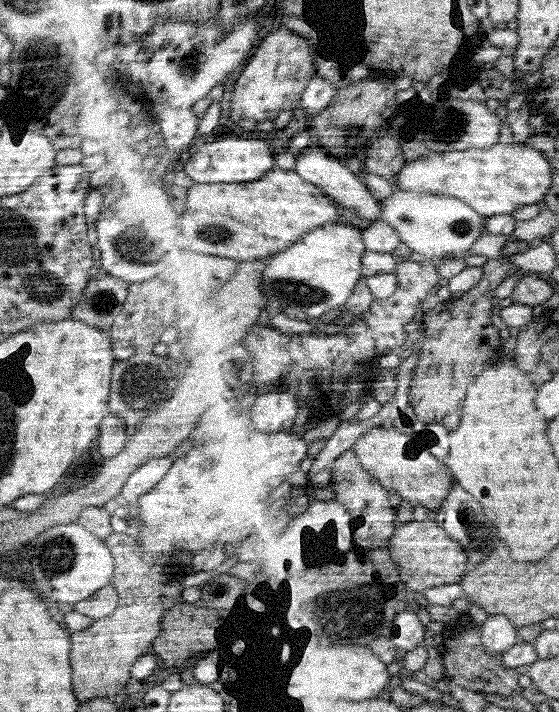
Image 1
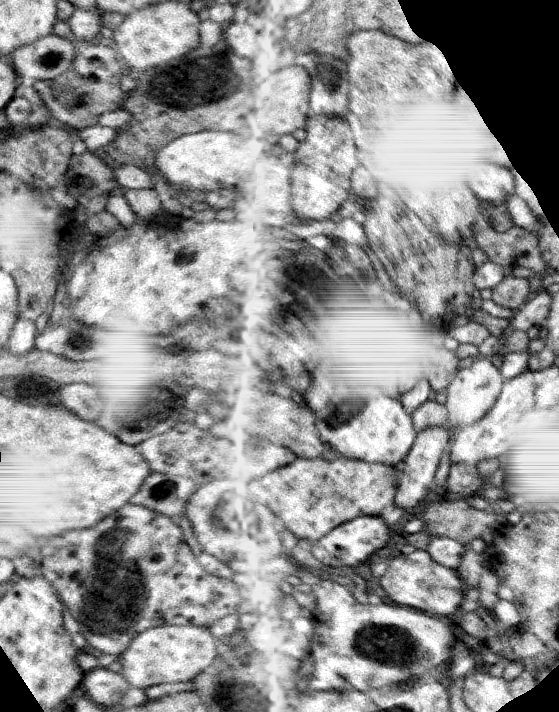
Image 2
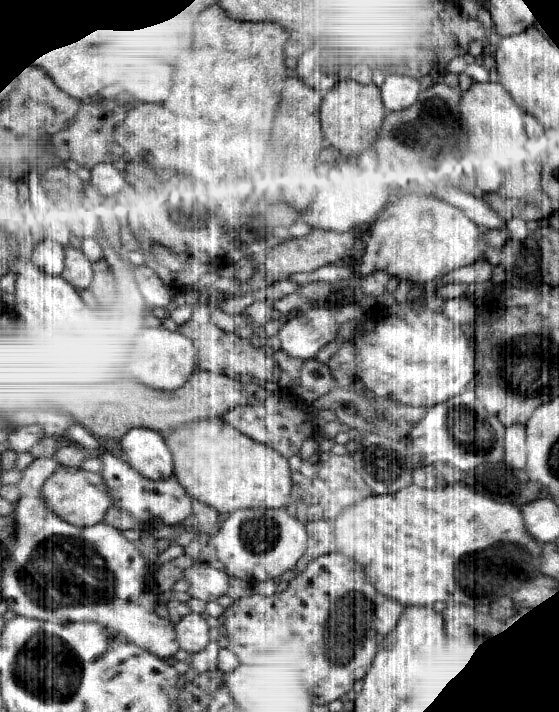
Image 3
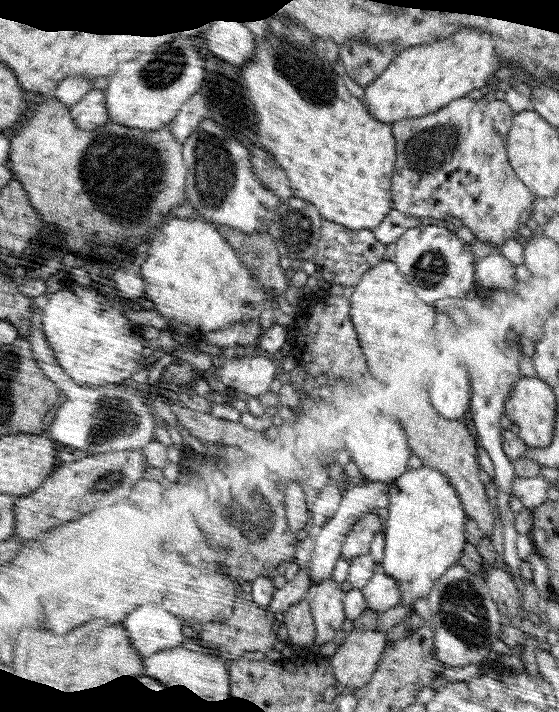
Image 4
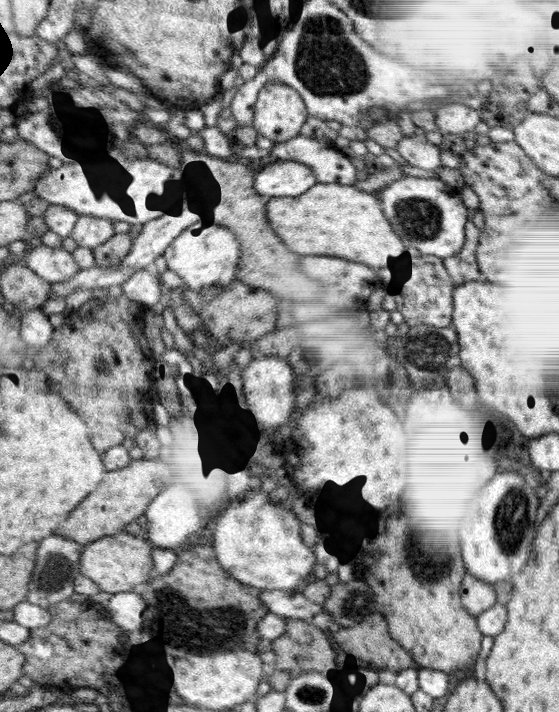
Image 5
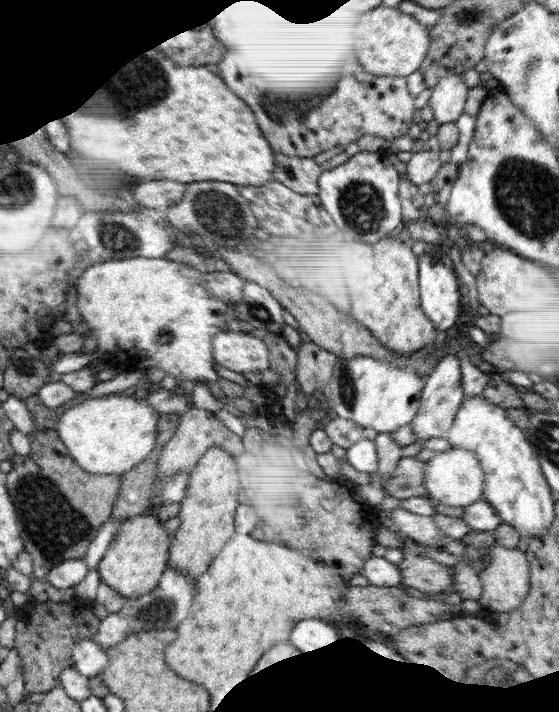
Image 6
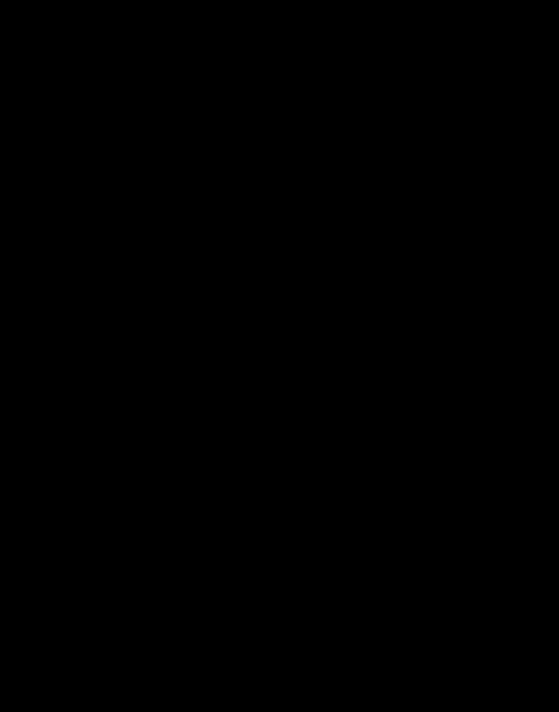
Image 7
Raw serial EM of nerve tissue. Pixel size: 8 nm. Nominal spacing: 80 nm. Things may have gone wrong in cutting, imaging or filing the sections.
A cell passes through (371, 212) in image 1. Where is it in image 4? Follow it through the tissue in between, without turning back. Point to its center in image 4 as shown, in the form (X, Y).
(356, 501)

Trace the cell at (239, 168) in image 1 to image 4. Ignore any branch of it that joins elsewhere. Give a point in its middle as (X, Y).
(449, 391)

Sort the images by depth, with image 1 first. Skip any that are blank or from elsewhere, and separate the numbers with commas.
1, 2, 6, 5, 3, 4

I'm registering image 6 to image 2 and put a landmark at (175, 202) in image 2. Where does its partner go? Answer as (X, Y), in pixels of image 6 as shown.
(114, 386)

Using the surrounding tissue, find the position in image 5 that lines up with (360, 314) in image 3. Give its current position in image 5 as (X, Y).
(283, 443)

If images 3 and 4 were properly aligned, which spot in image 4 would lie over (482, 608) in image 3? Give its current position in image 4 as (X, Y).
(338, 60)

